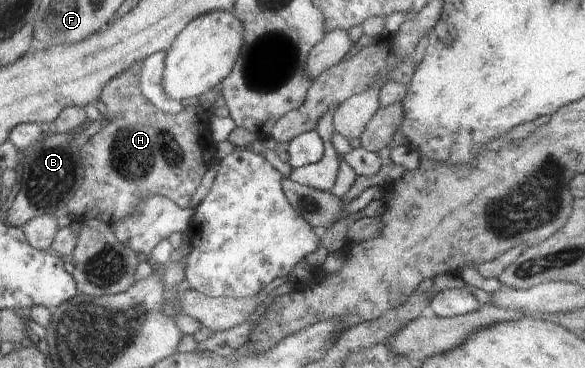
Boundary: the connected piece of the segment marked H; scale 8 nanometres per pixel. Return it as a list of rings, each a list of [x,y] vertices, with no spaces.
[[[139,61],[105,84],[98,103],[103,112],[103,120],[85,129],[88,135],[85,144],[81,146],[83,183],[75,192],[71,206],[67,207],[71,212],[75,212],[76,216],[81,216],[81,220],[97,218],[112,227],[123,218],[137,216],[139,204],[151,196],[161,196],[173,204],[179,204],[181,208],[187,208],[189,198],[193,197],[193,192],[195,193],[201,183],[203,172],[209,169],[215,150],[208,136],[209,115],[196,103],[184,107],[178,114],[165,113],[156,108],[142,96],[141,70],[142,62]]]

